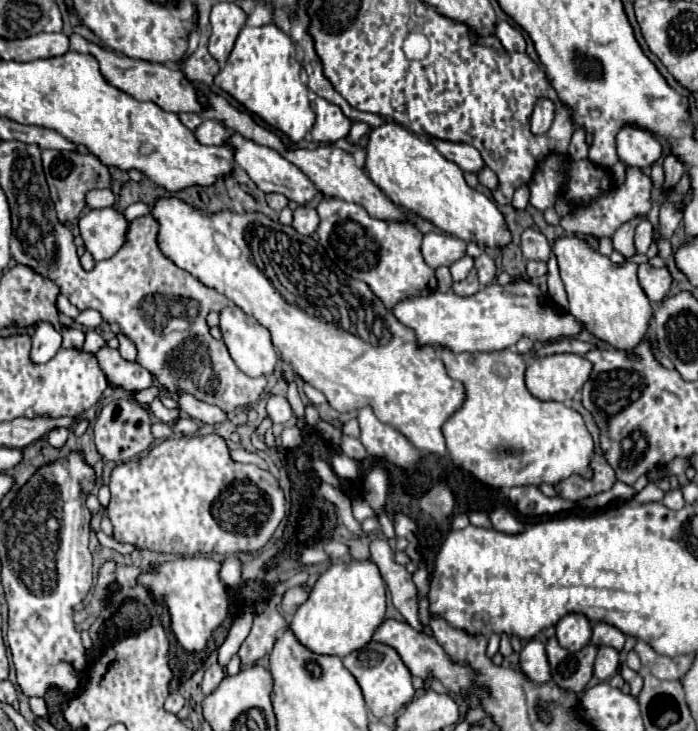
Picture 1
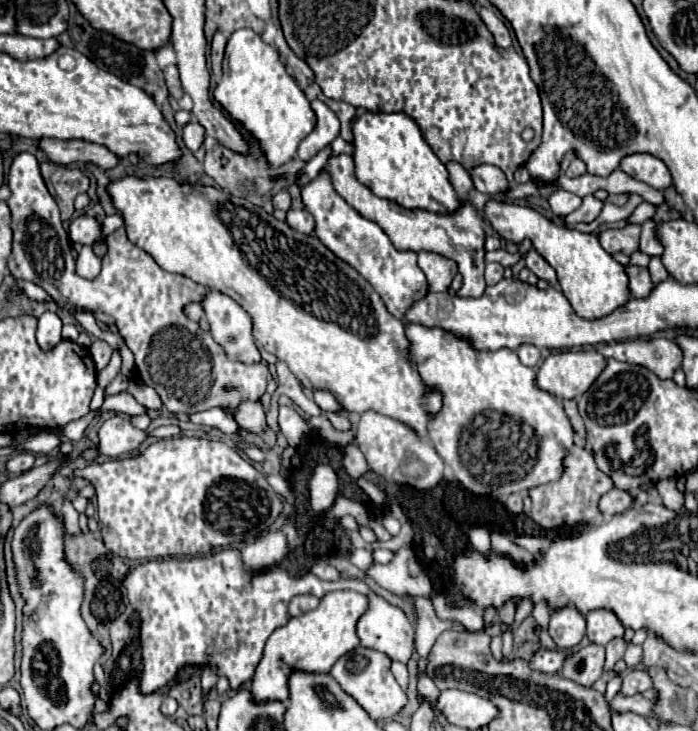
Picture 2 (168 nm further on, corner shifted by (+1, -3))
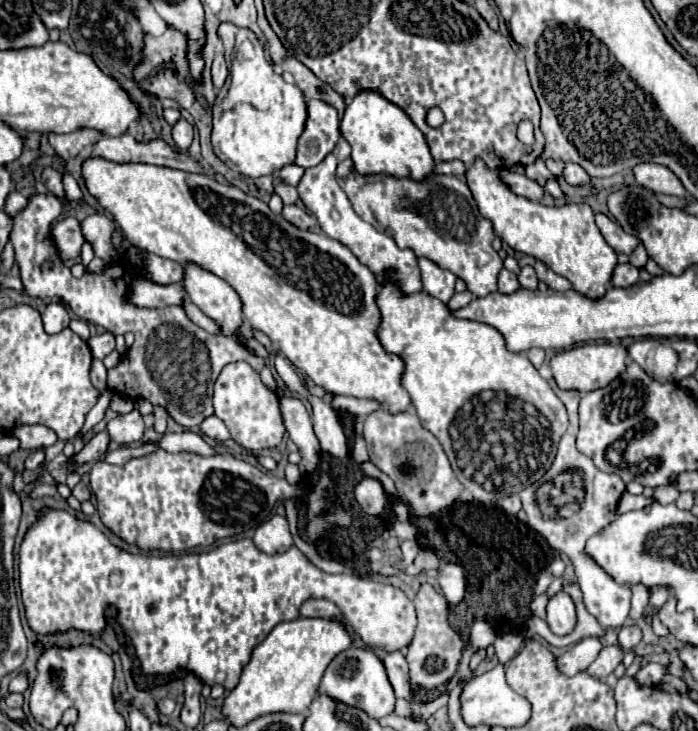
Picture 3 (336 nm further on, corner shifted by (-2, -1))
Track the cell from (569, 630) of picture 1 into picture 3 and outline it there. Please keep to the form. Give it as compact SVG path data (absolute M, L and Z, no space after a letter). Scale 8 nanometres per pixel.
M556 593L546 607L546 623L550 625L550 629L556 635L568 635L574 631L576 627L576 607L574 601L570 599L570 595L566 593Z

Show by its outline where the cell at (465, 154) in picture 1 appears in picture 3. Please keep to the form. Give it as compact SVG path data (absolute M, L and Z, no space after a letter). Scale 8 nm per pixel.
M500 169L498 175L510 187L510 191L516 195L522 195L522 197L532 199L532 201L538 201L544 195L544 189L536 181L528 179L526 175L518 175L518 173L512 173L508 169Z

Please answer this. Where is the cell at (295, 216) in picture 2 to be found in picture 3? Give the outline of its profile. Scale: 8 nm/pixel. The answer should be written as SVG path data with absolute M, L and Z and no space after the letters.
M286 205L282 209L282 217L286 221L290 221L292 225L296 225L298 229L312 229L312 227L316 227L316 219L308 211L304 211L304 209L296 207L296 205Z

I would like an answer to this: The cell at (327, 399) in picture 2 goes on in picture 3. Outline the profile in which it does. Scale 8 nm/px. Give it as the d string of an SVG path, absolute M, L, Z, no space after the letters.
M332 395L330 405L338 413L352 413L352 415L368 415L380 409L380 405L372 399L354 399L354 397L340 397L340 395Z

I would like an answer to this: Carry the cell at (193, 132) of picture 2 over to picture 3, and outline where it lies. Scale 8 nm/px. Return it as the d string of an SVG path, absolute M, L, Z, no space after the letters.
M180 119L180 121L172 127L172 137L174 137L176 145L186 151L186 149L190 147L192 139L194 139L194 129L192 129L192 125L190 125L186 119Z

